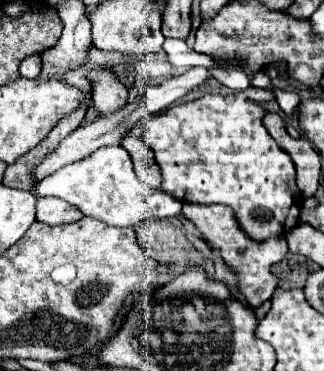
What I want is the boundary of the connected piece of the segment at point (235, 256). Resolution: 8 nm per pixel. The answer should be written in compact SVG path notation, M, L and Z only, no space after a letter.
M183 204L181 214L191 220L197 230L201 232L203 240L215 248L219 252L219 256L225 260L225 264L233 270L235 278L237 278L237 288L239 292L247 298L247 304L251 308L261 306L265 300L271 298L275 286L277 286L277 278L271 274L271 266L275 262L281 262L287 254L287 242L283 236L275 236L269 238L265 242L253 242L249 240L237 226L233 210L223 206L223 204L209 204L209 206L199 206L199 204Z

